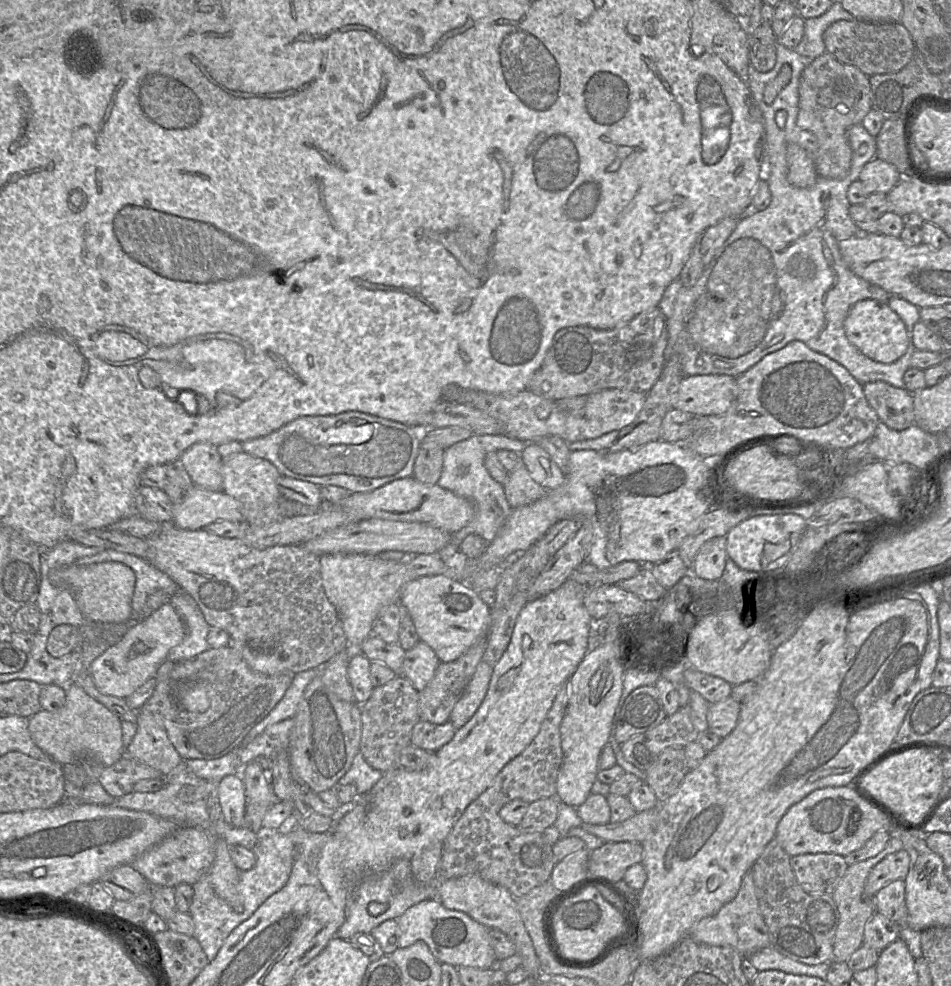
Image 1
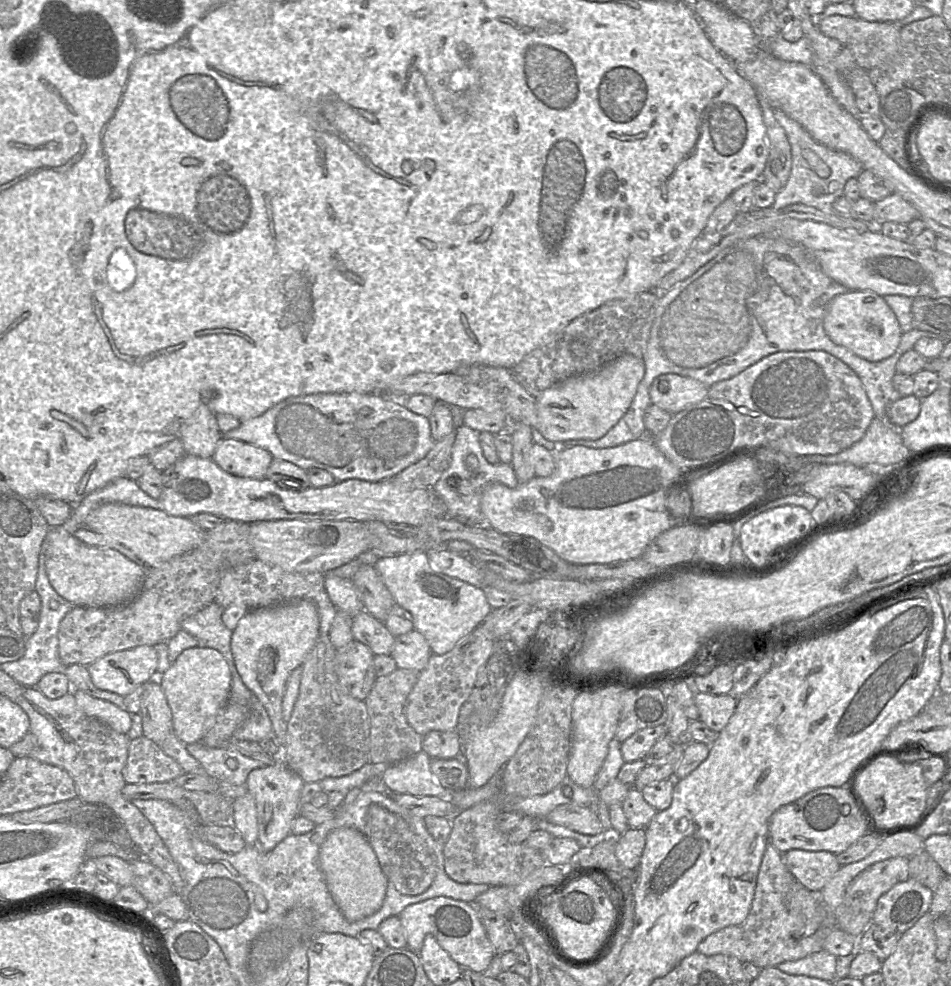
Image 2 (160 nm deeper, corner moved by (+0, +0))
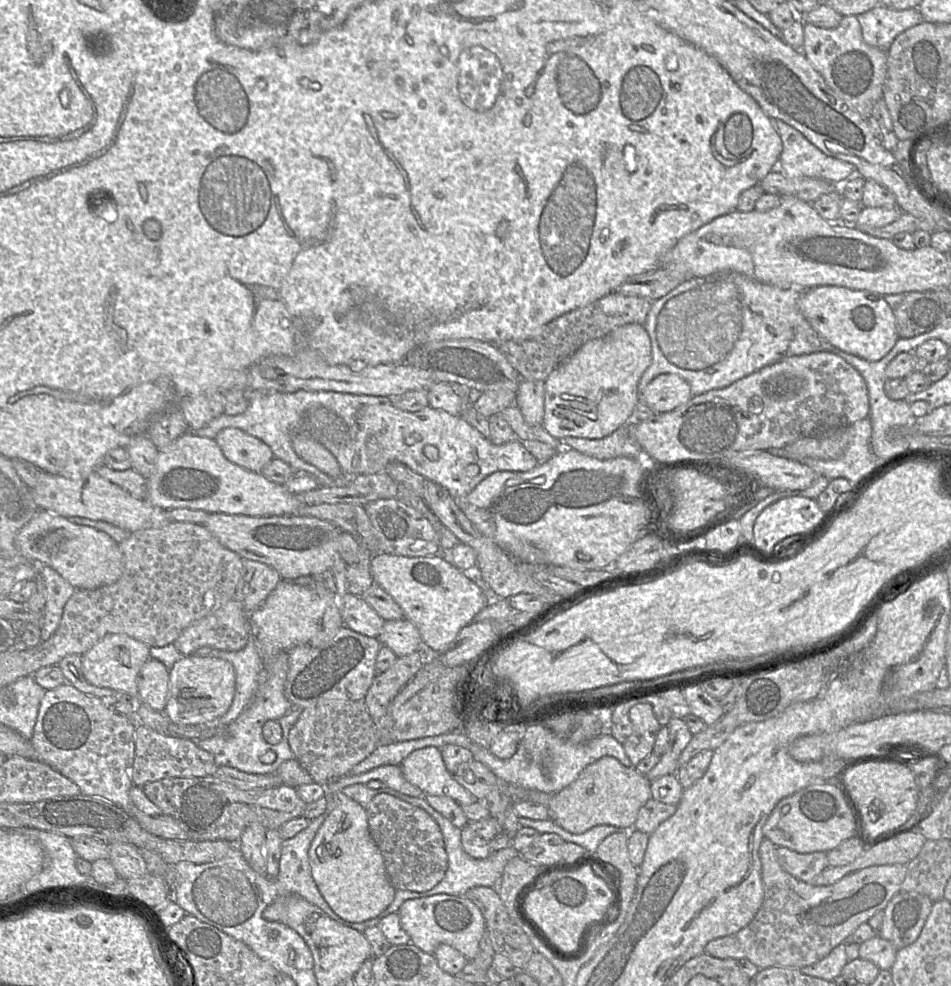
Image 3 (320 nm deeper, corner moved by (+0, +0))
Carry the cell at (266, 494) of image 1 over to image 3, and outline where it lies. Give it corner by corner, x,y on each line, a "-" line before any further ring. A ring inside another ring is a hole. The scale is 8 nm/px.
224,428
214,439
230,462
253,472
261,472
274,458
267,444
238,428

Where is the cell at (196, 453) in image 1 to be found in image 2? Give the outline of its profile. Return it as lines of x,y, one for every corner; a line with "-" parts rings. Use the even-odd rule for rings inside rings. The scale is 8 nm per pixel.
202,398
202,404
186,422
181,432
184,450
187,454
212,458
220,440
221,432
216,415
203,402

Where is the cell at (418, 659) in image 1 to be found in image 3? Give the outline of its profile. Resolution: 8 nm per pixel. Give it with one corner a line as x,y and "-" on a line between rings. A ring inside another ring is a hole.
406,618
385,621
378,639
397,657
403,657
424,648
419,631

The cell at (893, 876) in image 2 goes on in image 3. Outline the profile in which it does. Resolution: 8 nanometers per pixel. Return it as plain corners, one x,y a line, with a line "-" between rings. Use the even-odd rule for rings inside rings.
763,838
759,855
762,864
764,898
754,919
743,929
710,941
705,953
712,957
747,959
759,969
801,969
829,955
863,923
880,911
901,891
907,865
870,866
844,876
829,886
813,885
796,879
780,865
776,846

